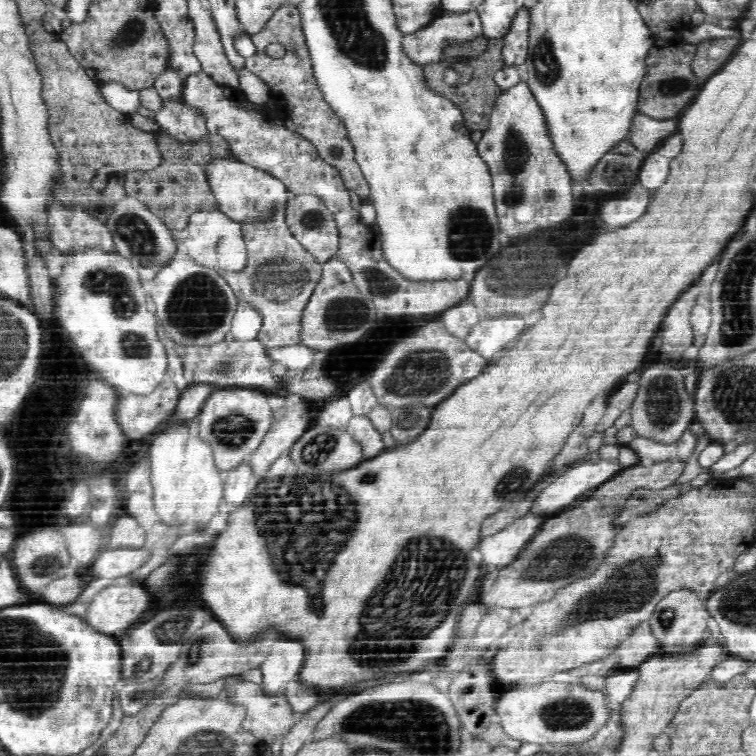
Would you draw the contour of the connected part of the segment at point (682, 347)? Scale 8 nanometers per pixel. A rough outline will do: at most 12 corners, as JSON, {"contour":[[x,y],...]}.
{"contour":[[680,294],[662,320],[662,350],[681,361],[693,344],[688,314],[698,296]]}

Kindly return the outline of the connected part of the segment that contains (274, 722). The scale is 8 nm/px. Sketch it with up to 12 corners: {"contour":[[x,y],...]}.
{"contour":[[251,681],[228,683],[246,708],[244,728],[270,745],[297,715],[283,691]]}

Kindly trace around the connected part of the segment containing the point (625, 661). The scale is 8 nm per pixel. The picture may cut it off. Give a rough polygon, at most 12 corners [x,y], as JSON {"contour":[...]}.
{"contour":[[649,621],[617,646],[618,666],[637,667],[662,650]]}

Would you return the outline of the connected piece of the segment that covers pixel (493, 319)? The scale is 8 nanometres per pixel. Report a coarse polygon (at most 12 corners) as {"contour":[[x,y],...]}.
{"contour":[[518,314],[486,316],[468,346],[492,358],[526,326]]}

